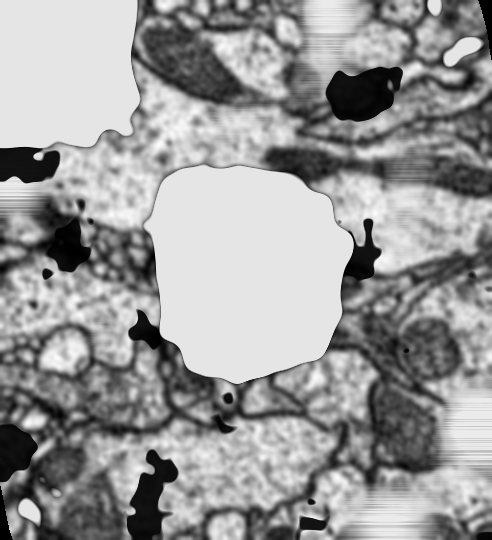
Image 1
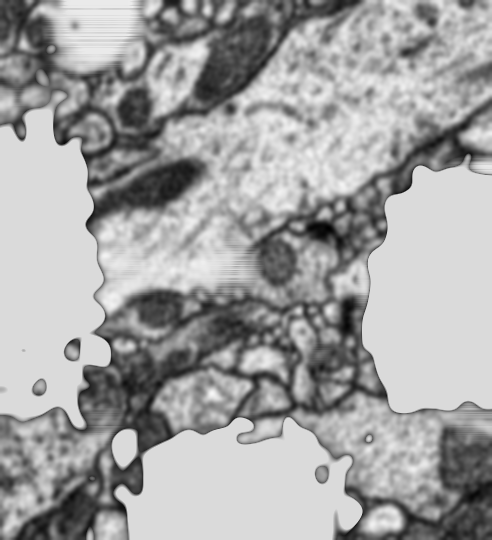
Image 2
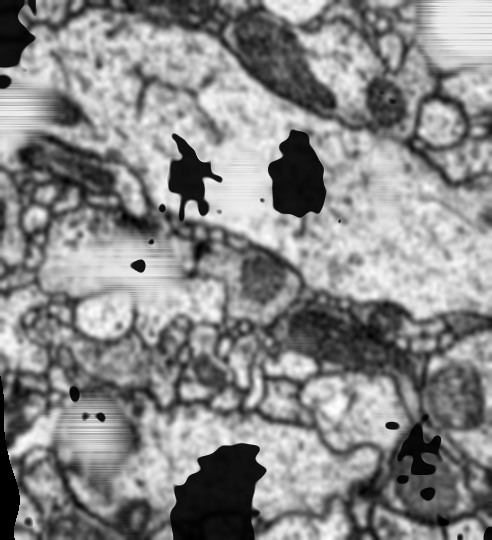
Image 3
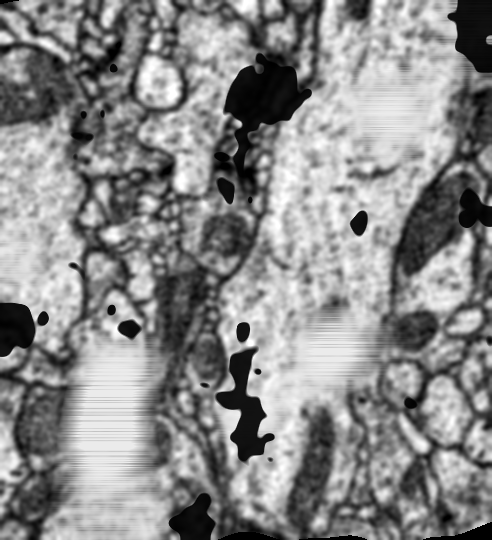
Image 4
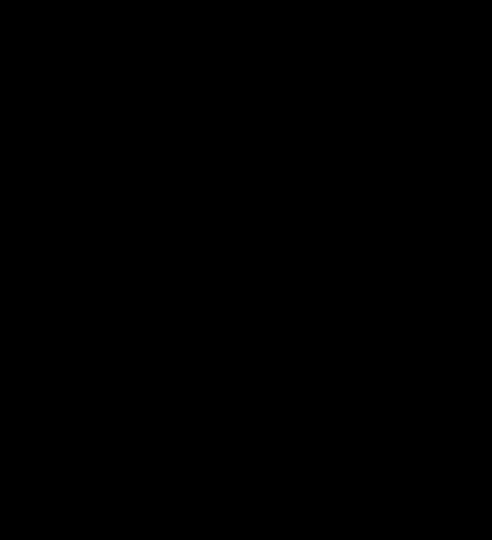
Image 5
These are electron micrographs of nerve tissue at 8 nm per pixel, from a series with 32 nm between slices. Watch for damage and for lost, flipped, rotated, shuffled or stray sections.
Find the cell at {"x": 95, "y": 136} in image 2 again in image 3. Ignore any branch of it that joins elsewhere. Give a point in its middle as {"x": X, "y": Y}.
{"x": 442, "y": 126}

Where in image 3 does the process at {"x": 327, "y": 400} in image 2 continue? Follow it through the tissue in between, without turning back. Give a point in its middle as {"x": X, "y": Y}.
{"x": 230, "y": 399}

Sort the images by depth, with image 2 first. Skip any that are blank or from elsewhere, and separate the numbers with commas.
2, 1, 4, 3

